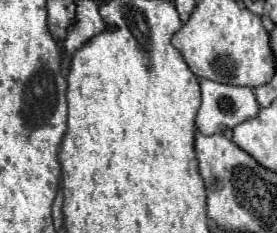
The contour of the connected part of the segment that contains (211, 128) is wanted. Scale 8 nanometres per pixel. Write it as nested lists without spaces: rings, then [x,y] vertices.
[[[200,79],[202,105],[196,117],[196,127],[204,135],[224,133],[238,123],[258,113],[256,95],[250,87],[234,87],[208,79]]]

